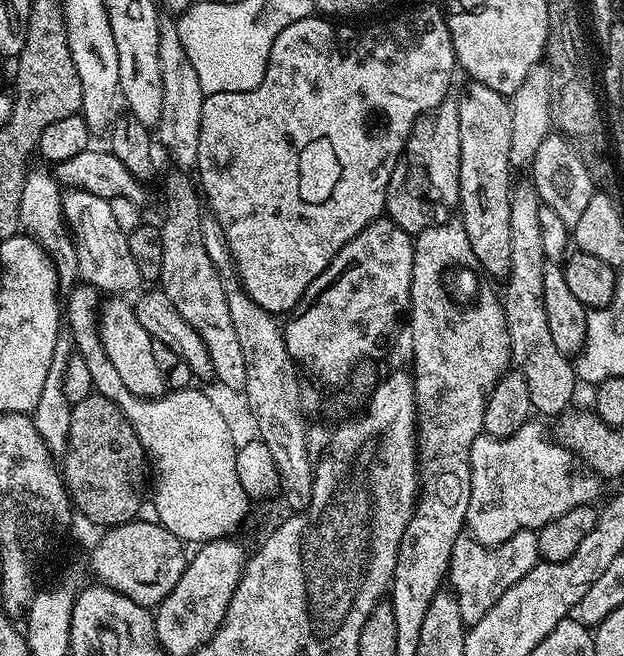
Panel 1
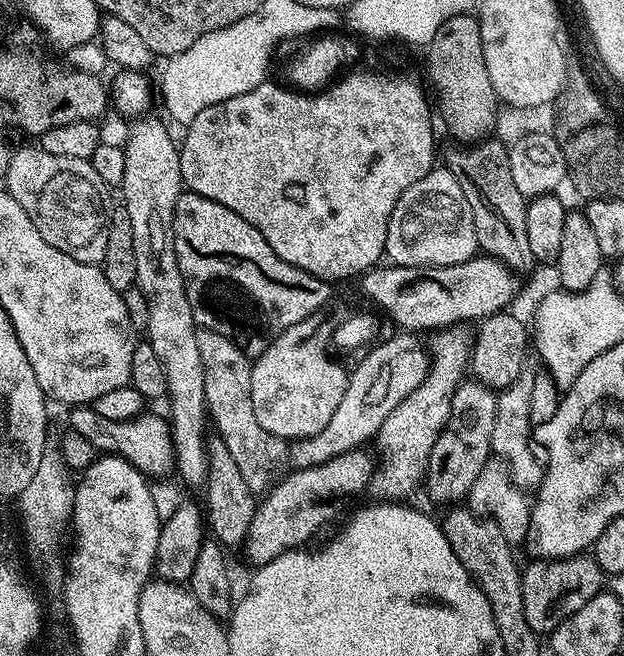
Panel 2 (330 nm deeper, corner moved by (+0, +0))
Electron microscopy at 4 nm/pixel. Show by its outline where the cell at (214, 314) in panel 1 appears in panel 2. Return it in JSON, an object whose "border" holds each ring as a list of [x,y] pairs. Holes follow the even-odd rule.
{"border":[[[197,328],[196,337],[198,354],[202,354],[206,412],[210,417],[211,427],[212,424],[216,427],[215,435],[226,446],[226,450],[230,450],[246,486],[250,486],[254,494],[267,493],[281,475],[280,467],[289,463],[289,445],[282,438],[262,430],[262,426],[258,426],[258,418],[254,418],[254,402],[250,398],[253,361],[228,338],[214,334],[214,330]]]}

